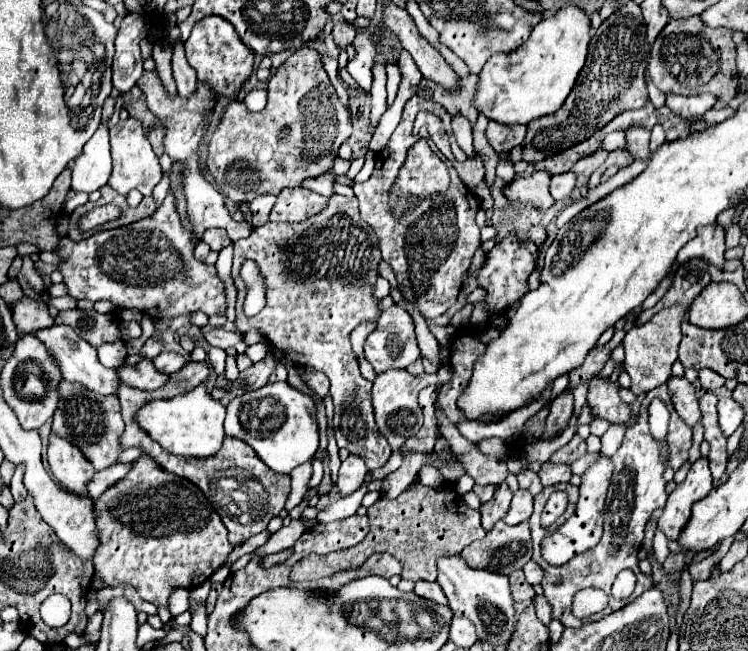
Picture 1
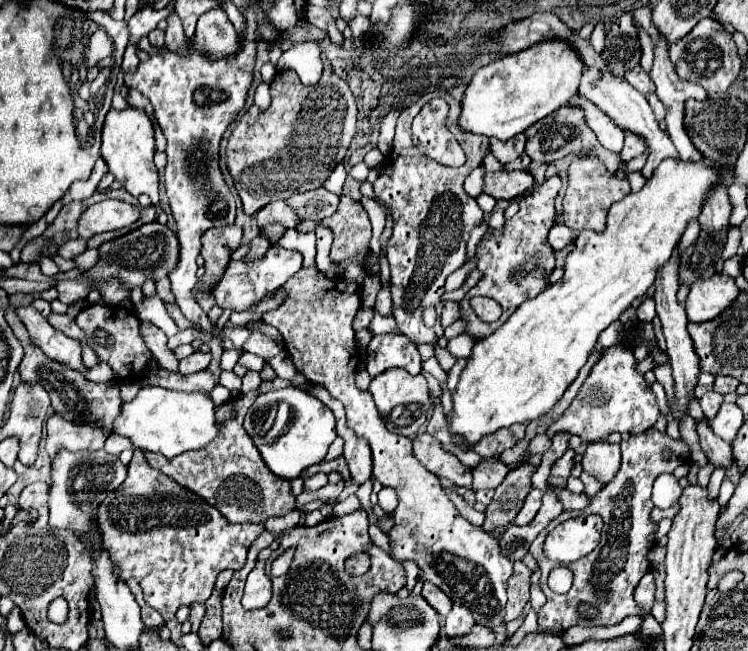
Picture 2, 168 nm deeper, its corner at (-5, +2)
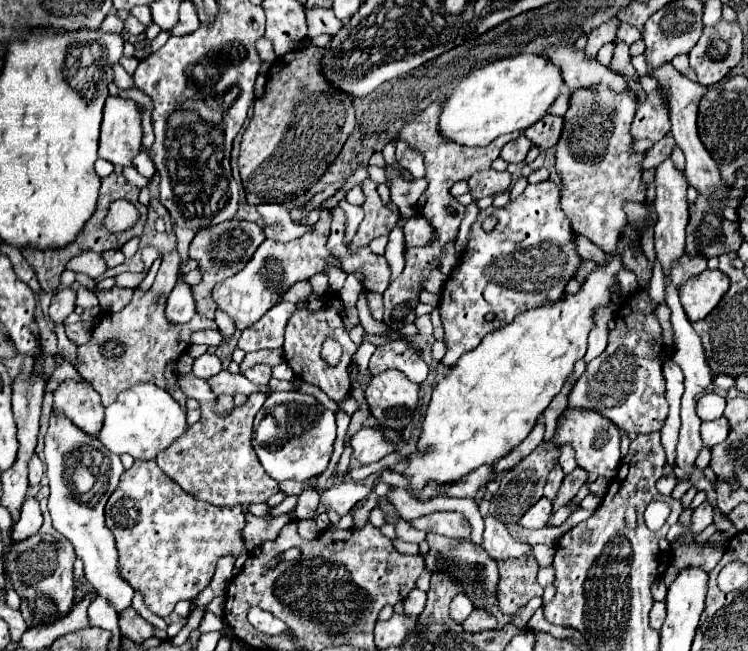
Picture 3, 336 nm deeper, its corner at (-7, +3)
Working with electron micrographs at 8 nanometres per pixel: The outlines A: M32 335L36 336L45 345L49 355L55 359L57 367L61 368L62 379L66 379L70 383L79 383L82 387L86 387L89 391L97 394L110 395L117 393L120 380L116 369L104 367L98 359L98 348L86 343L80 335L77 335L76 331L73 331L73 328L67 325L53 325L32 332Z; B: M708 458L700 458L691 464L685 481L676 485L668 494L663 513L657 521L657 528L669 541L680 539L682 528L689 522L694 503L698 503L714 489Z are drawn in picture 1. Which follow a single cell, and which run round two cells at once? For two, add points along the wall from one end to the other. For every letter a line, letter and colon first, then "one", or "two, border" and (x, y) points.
A: one
B: one

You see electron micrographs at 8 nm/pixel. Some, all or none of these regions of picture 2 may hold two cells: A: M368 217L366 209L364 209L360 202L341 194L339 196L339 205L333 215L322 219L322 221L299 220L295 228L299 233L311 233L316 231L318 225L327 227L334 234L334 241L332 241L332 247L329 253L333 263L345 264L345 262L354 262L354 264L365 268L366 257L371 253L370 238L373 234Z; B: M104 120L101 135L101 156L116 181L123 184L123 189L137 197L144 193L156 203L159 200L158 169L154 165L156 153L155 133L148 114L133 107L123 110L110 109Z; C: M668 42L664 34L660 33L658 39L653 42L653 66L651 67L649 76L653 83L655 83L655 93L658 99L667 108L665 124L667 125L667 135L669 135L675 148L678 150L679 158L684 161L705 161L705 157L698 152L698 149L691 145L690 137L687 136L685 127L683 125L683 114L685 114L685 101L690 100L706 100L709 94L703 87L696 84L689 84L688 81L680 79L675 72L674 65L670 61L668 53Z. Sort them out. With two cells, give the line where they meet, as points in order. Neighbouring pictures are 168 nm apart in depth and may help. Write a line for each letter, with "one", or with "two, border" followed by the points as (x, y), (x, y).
A: one
B: one
C: one

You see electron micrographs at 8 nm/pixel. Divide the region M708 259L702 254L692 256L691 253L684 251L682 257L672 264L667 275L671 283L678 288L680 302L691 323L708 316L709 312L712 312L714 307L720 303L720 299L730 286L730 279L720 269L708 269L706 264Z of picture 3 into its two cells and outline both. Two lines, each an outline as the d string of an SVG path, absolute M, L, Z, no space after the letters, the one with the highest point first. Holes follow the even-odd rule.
M684 251L682 257L676 260L669 269L669 277L671 283L678 288L686 283L686 280L691 279L708 269L707 262L709 258L702 254L695 254Z
M720 269L704 270L678 287L680 302L691 323L712 312L728 291L730 279Z

